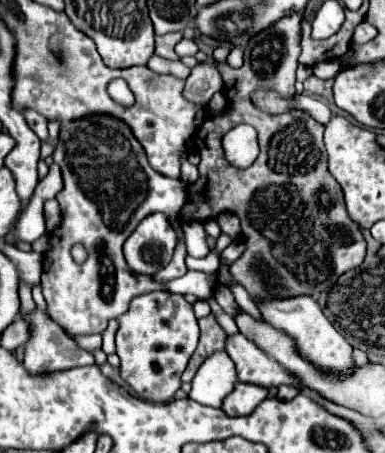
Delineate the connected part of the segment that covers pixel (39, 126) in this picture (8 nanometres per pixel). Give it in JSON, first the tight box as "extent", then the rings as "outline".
{"extent":[23,111,49,139],"outline":[[[23,111],[23,115],[25,115],[25,121],[27,121],[27,125],[33,129],[33,133],[39,137],[39,139],[47,139],[49,135],[47,135],[47,119],[41,115],[41,113],[37,113],[37,111]]]}

